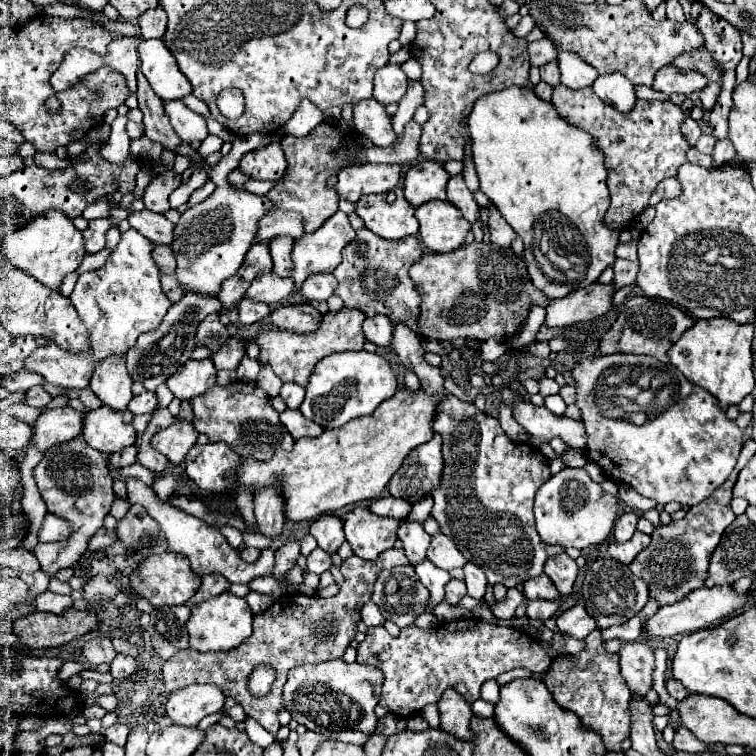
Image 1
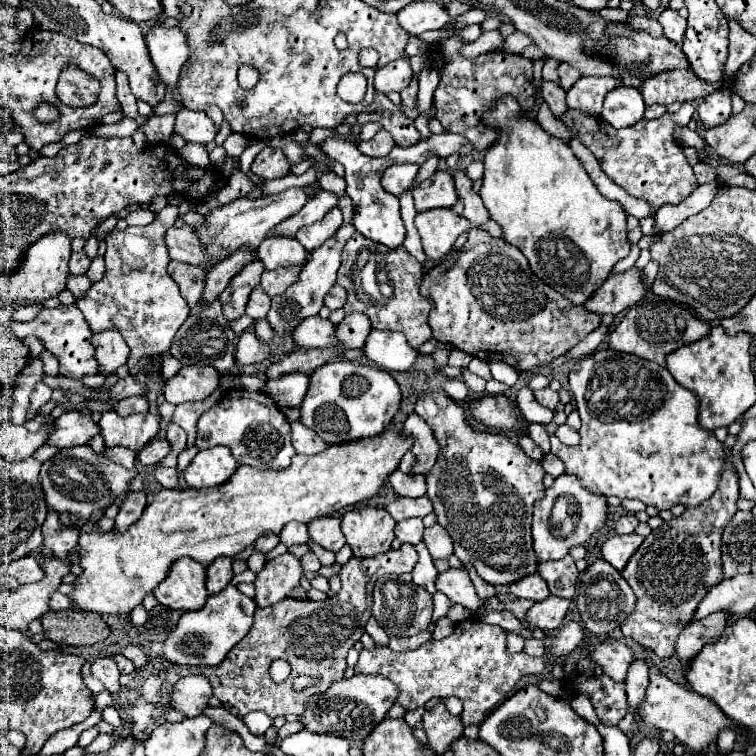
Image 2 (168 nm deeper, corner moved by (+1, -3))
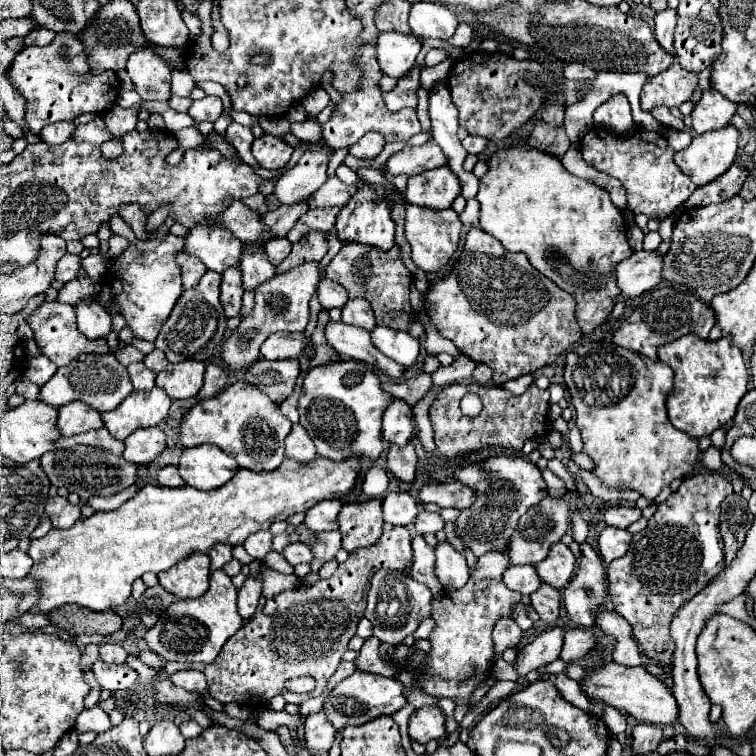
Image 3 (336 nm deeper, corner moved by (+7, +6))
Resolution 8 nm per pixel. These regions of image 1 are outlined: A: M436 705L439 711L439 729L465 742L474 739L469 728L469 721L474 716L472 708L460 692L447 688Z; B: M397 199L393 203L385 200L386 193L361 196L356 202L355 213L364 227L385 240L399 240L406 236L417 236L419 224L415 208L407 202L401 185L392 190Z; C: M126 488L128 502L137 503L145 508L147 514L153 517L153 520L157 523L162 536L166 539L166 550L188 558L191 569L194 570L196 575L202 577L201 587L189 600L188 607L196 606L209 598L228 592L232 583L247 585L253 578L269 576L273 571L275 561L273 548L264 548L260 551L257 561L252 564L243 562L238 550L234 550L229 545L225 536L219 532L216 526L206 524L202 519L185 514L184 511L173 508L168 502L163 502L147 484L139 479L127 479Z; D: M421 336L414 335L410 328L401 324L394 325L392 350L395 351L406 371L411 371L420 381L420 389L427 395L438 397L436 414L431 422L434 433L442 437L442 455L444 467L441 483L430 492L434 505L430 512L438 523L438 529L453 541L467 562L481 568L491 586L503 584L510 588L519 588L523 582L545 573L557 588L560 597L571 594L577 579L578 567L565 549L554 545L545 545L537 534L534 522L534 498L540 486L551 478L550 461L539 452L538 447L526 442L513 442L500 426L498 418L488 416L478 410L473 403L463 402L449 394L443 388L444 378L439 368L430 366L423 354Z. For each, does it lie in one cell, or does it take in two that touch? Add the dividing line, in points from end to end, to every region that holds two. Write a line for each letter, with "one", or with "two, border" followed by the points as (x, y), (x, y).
A: one
B: one
C: two, border (201, 576), (207, 573), (218, 573), (224, 575), (232, 582)
D: two, border (564, 551), (554, 553), (544, 562), (544, 572)

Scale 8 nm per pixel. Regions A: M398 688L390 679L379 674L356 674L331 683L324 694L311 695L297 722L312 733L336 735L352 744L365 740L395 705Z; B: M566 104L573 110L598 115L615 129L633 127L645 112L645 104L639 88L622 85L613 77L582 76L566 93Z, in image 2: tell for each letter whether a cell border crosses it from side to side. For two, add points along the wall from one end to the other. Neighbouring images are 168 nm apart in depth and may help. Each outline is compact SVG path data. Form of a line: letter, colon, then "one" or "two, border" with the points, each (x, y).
A: one
B: two, border (621, 84), (612, 88), (603, 97), (599, 115)

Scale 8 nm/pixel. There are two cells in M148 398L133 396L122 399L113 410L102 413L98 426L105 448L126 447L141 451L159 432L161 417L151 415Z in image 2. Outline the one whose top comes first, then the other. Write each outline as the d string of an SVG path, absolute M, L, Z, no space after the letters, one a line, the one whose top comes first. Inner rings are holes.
M133 396L122 399L114 405L113 410L122 417L128 417L128 415L145 414L149 412L148 398L146 396Z
M116 411L102 413L98 426L104 438L105 448L126 447L131 451L141 451L159 432L161 417L151 413L122 417Z

